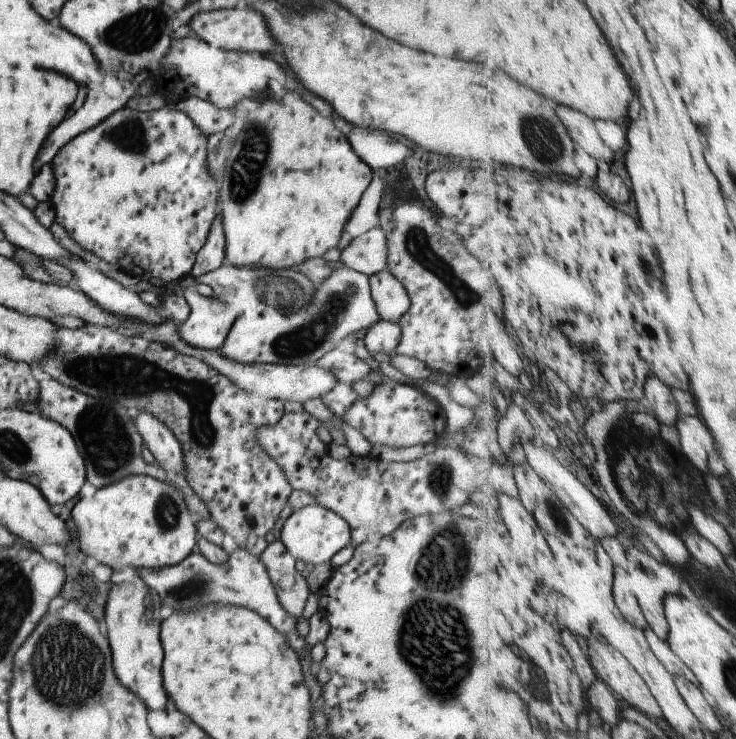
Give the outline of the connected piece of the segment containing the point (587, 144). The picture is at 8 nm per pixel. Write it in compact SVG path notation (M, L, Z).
M560 106L560 118L564 120L564 124L568 124L568 130L570 130L570 136L576 142L576 148L584 150L590 156L606 162L613 161L613 155L617 153L604 140L600 130L598 130L598 120L591 116L586 116L570 106Z

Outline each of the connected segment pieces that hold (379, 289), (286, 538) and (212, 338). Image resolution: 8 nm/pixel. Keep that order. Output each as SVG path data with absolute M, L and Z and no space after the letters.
M388 266L382 272L368 276L368 282L372 298L376 302L379 320L398 323L402 314L406 314L410 308L410 299L406 288L388 270Z
M319 503L292 512L283 526L280 541L284 544L285 550L294 560L301 560L306 565L326 564L351 543L351 529L348 522Z
M188 276L184 280L178 281L178 284L183 285L183 297L186 299L186 304L190 306L188 320L184 322L182 327L178 328L179 338L191 348L218 351L224 345L238 316L232 312L232 306L224 304L222 300L218 300L214 296L200 295L195 287L197 279L194 277Z

